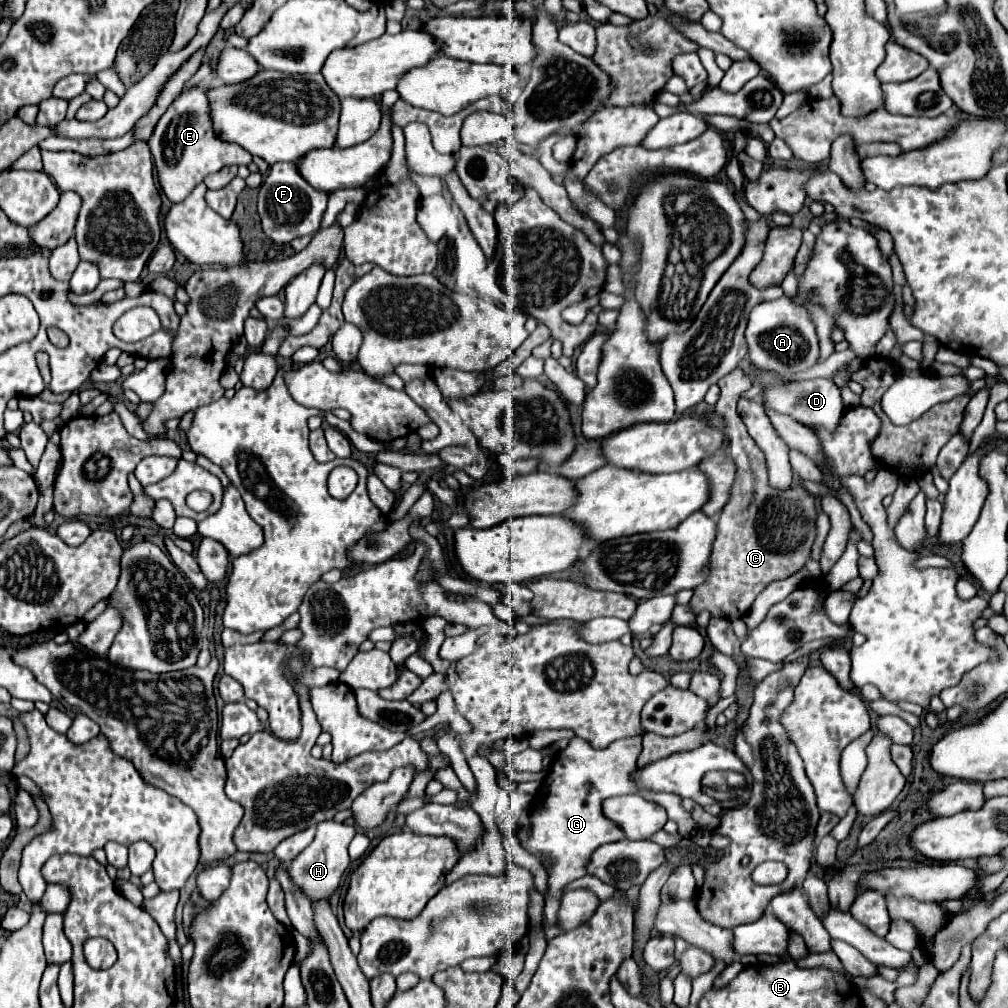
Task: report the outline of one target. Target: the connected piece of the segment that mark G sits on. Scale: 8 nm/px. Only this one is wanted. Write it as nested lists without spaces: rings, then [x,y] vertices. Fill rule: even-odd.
[[[633,736],[633,738],[623,738],[623,740],[615,740],[613,744],[609,744],[603,750],[593,748],[587,740],[581,738],[573,738],[569,742],[569,746],[565,750],[561,750],[559,754],[553,756],[551,768],[543,780],[543,786],[539,788],[537,796],[531,802],[529,808],[529,840],[521,842],[521,846],[541,858],[545,856],[549,860],[549,868],[547,868],[547,892],[545,892],[545,922],[549,926],[555,924],[557,918],[557,910],[559,910],[559,900],[563,896],[563,890],[569,882],[585,876],[585,866],[589,862],[589,856],[595,848],[599,848],[601,844],[607,842],[617,842],[623,838],[623,832],[619,830],[619,826],[611,824],[603,814],[601,814],[601,802],[605,798],[611,796],[621,796],[621,794],[633,794],[637,792],[635,782],[631,782],[631,772],[637,768],[637,756],[641,754],[641,736]]]

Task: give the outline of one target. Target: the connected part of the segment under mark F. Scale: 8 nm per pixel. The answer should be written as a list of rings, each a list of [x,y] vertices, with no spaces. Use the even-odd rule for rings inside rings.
[[[277,162],[269,168],[269,174],[265,176],[263,184],[259,186],[259,198],[257,198],[257,212],[261,220],[261,228],[275,244],[289,244],[291,240],[315,234],[320,228],[320,223],[328,202],[328,194],[313,190],[297,172],[295,162]],[[299,210],[309,210],[304,218],[297,223],[297,216],[305,214]],[[295,222],[295,224],[287,223]]]

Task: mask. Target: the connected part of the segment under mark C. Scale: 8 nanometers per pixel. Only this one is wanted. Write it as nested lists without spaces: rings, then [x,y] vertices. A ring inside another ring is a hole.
[[[735,368],[719,382],[721,398],[715,411],[725,420],[727,434],[731,438],[731,458],[737,474],[731,488],[731,498],[725,504],[719,522],[717,538],[711,548],[709,578],[693,588],[691,606],[699,614],[703,608],[715,618],[741,618],[751,608],[759,592],[763,592],[773,580],[781,580],[801,570],[809,558],[811,544],[815,540],[815,498],[801,486],[779,492],[767,482],[765,454],[755,446],[745,424],[737,414],[737,400],[751,388],[751,380],[743,368]]]

